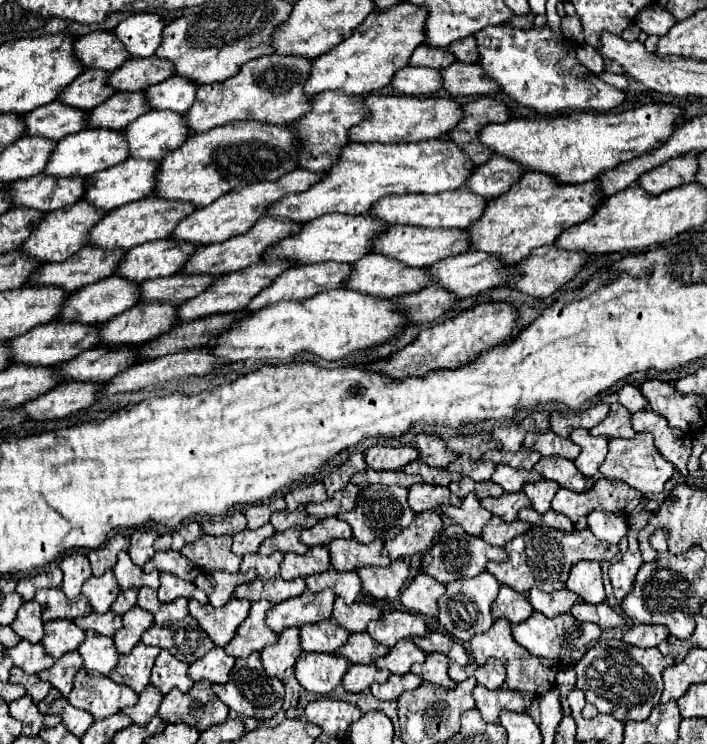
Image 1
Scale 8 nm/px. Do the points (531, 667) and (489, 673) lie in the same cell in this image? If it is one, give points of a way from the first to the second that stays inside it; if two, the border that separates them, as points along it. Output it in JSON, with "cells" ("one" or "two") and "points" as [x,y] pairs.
{"cells":"two","points":[[474,665],[487,664],[491,659],[501,660],[504,663],[507,672],[505,684]]}

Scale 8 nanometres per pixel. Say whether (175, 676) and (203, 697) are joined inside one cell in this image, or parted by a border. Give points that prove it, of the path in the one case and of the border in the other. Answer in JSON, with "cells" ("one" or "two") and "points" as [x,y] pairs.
{"cells":"two","points":[[164,695],[174,688],[178,688],[180,692],[189,692],[195,683]]}

